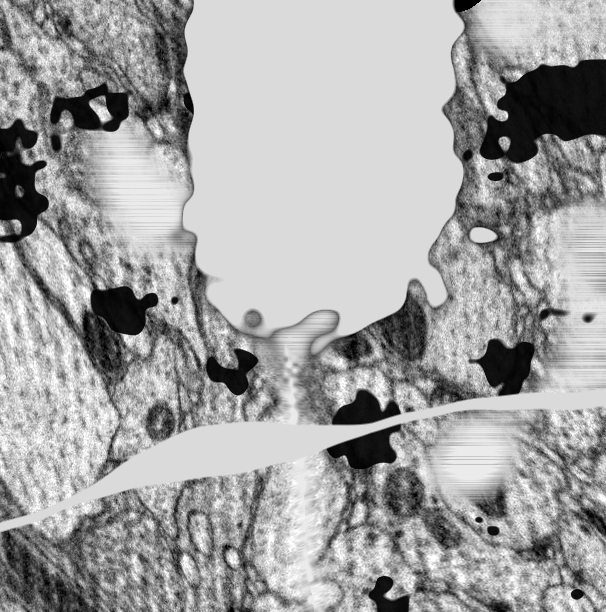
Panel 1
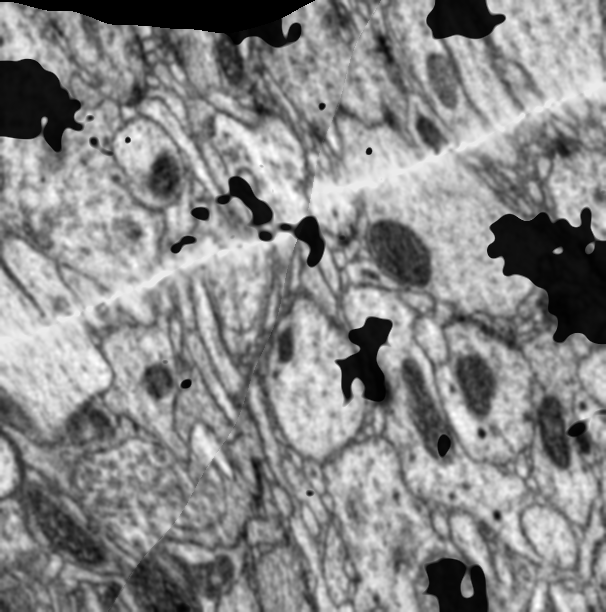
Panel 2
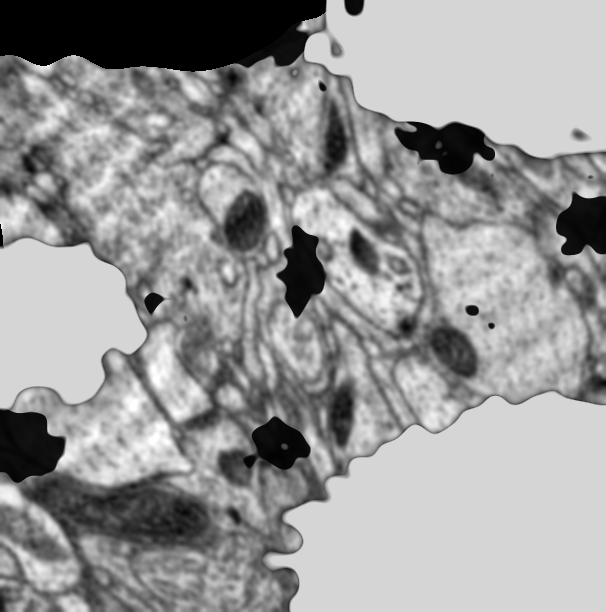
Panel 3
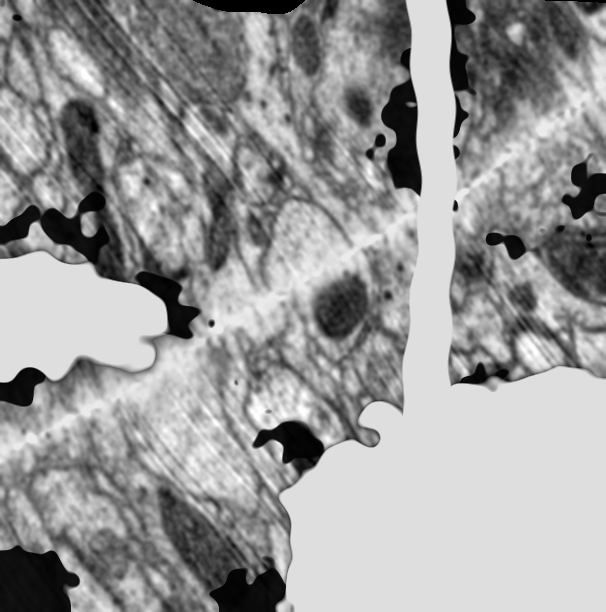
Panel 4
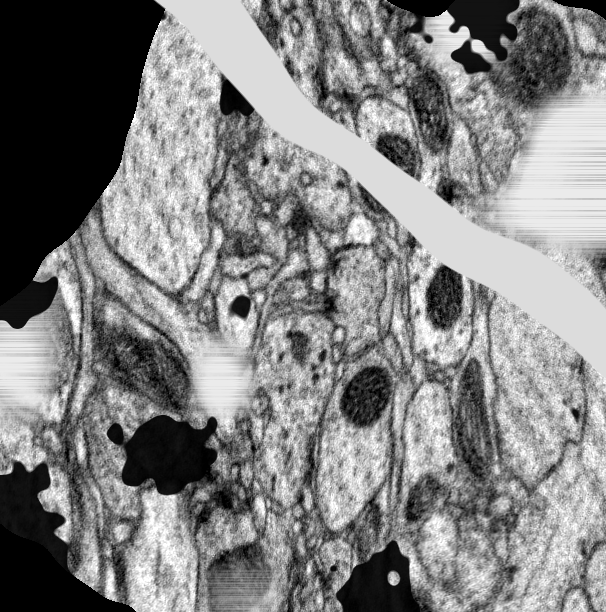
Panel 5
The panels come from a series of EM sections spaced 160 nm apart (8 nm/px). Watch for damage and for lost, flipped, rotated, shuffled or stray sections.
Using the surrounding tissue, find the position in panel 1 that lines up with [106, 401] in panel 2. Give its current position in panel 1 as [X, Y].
[109, 456]

